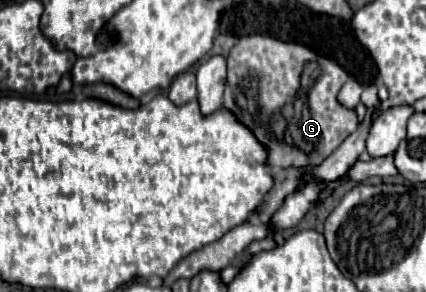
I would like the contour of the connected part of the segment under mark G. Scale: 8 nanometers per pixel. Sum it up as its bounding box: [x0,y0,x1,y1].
[223,35,357,167]

